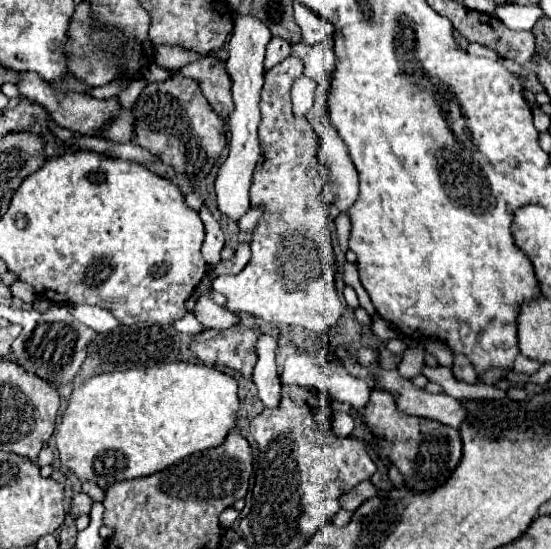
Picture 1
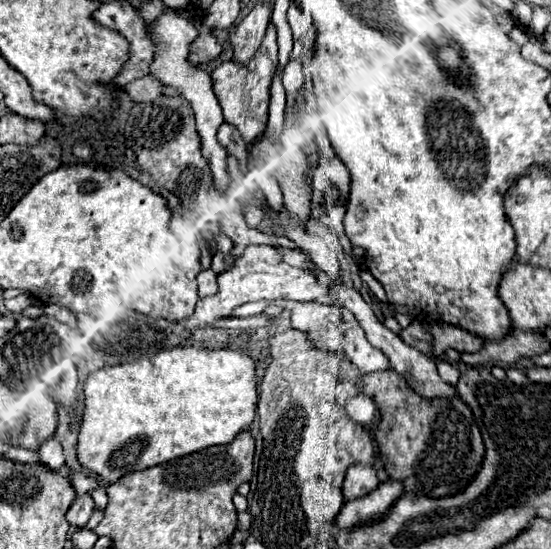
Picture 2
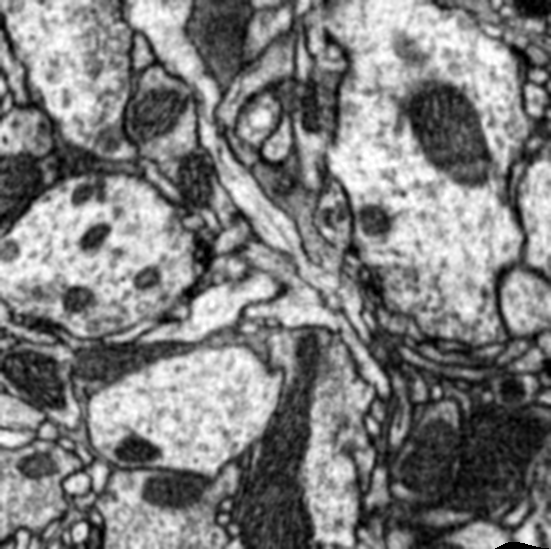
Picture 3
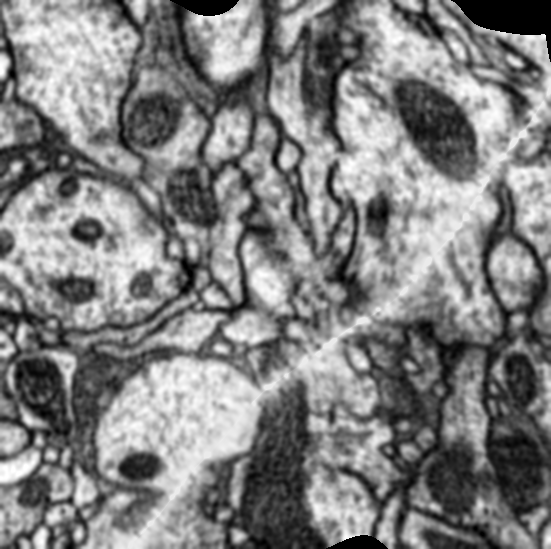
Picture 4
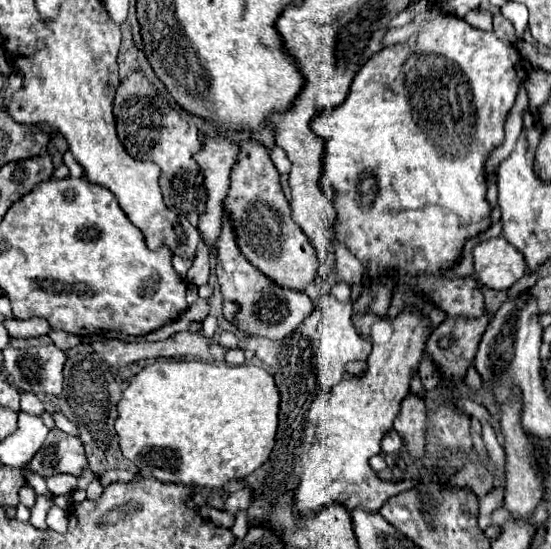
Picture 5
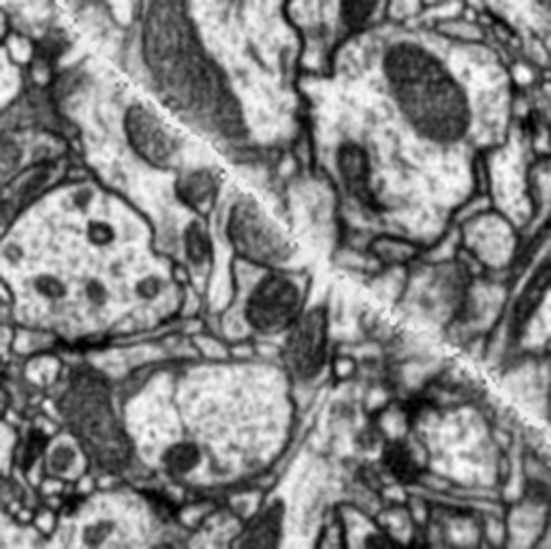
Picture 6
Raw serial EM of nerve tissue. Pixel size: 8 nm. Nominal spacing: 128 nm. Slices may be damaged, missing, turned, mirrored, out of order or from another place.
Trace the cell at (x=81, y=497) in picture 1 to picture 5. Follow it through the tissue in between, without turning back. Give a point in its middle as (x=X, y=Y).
(x=58, y=485)

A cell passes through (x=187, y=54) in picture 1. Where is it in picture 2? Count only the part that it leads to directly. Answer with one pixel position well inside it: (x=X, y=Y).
(x=247, y=92)

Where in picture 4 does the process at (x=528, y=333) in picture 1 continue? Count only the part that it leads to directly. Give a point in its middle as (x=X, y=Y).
(x=513, y=271)

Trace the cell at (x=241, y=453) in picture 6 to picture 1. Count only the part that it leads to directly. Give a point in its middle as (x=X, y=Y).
(x=124, y=425)

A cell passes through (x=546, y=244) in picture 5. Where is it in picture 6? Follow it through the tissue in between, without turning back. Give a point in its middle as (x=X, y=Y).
(x=507, y=166)

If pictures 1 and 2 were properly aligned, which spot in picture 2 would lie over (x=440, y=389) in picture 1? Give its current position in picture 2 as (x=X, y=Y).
(x=447, y=371)

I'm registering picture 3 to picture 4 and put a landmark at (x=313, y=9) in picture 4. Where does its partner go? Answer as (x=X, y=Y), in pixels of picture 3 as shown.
(x=319, y=21)

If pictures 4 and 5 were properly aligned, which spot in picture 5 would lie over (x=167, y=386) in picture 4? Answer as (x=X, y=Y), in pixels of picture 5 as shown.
(x=182, y=386)

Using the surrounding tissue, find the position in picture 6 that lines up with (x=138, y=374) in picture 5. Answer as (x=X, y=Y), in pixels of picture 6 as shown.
(x=139, y=375)

